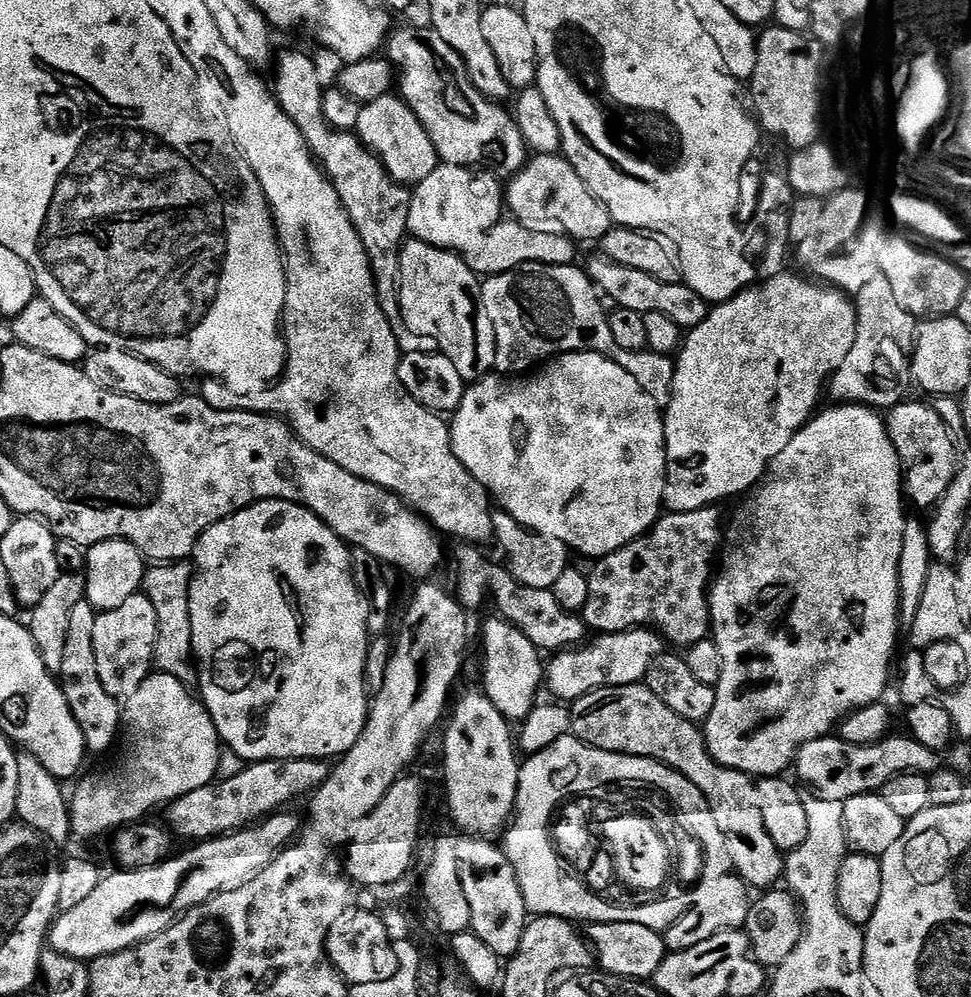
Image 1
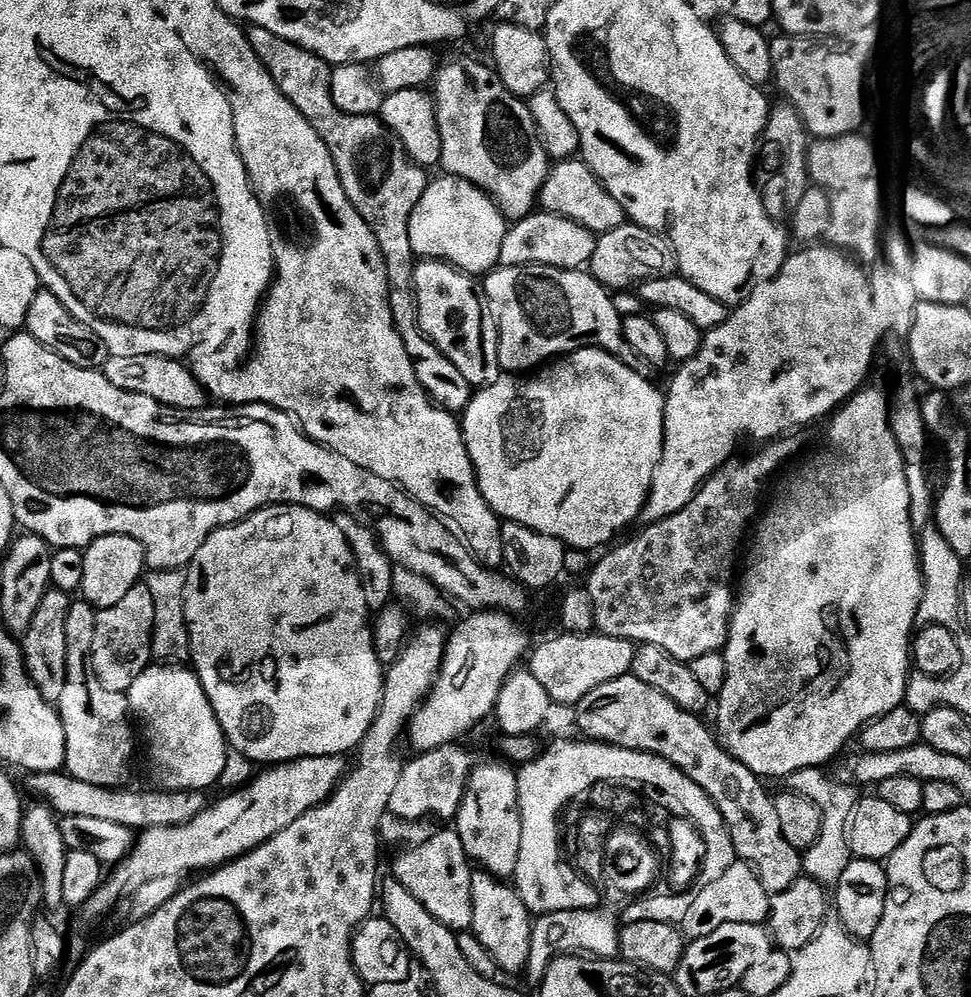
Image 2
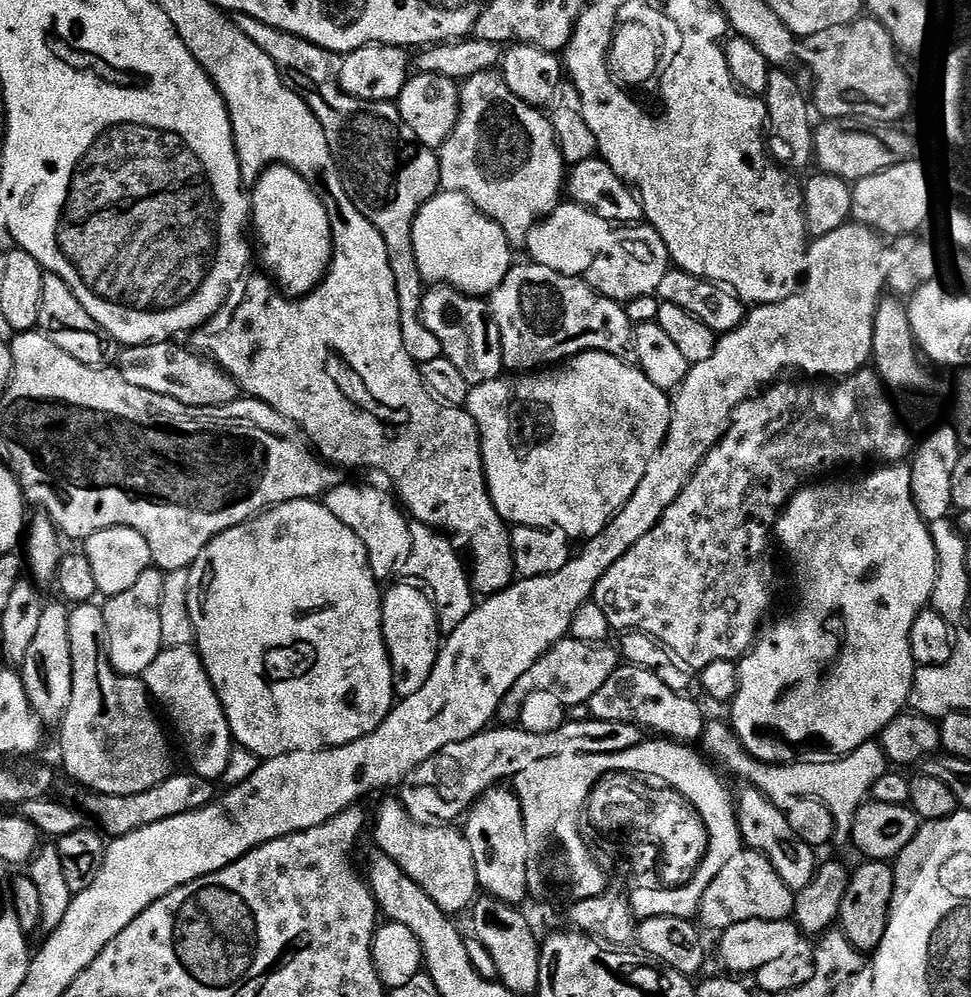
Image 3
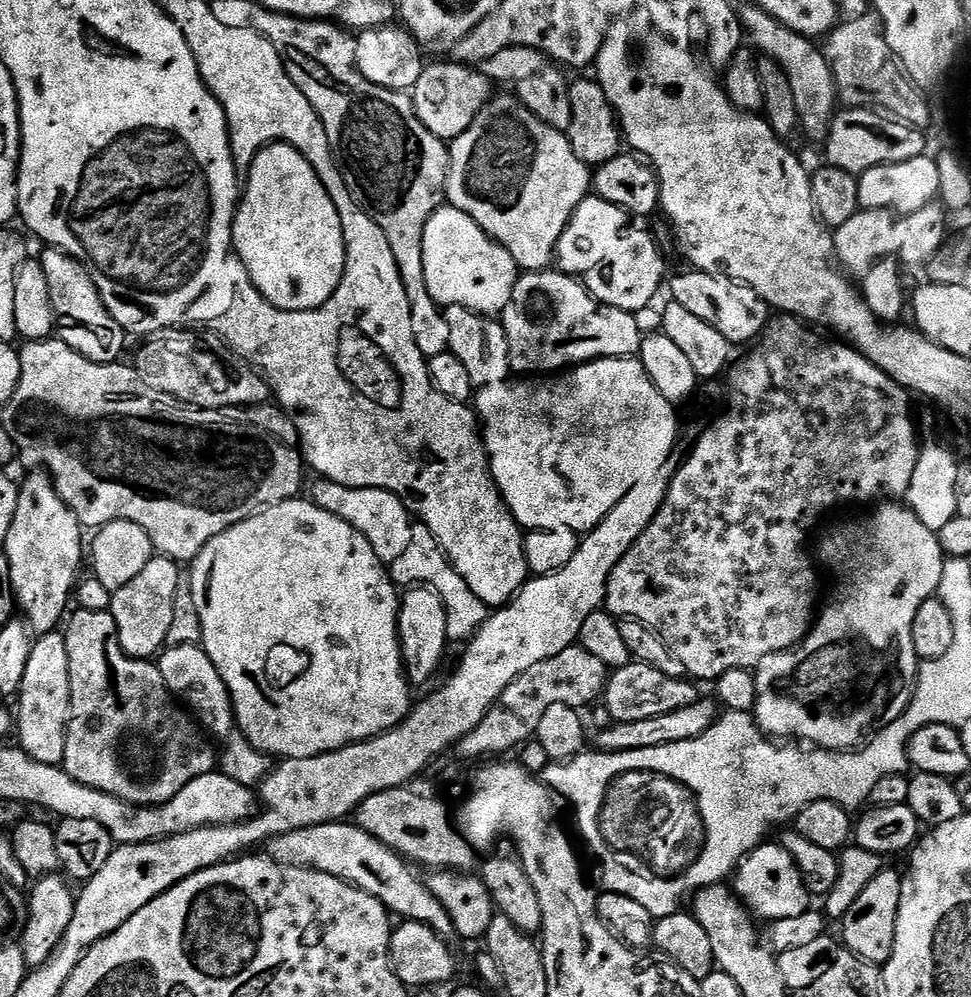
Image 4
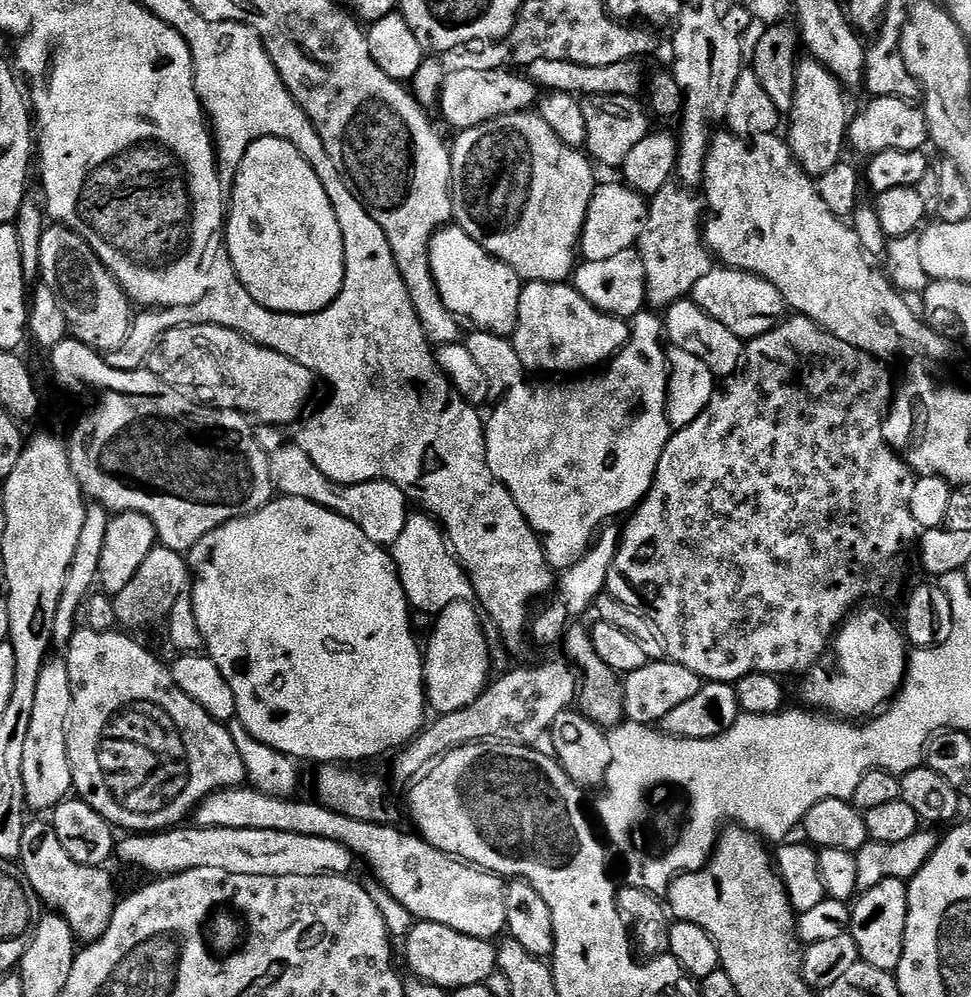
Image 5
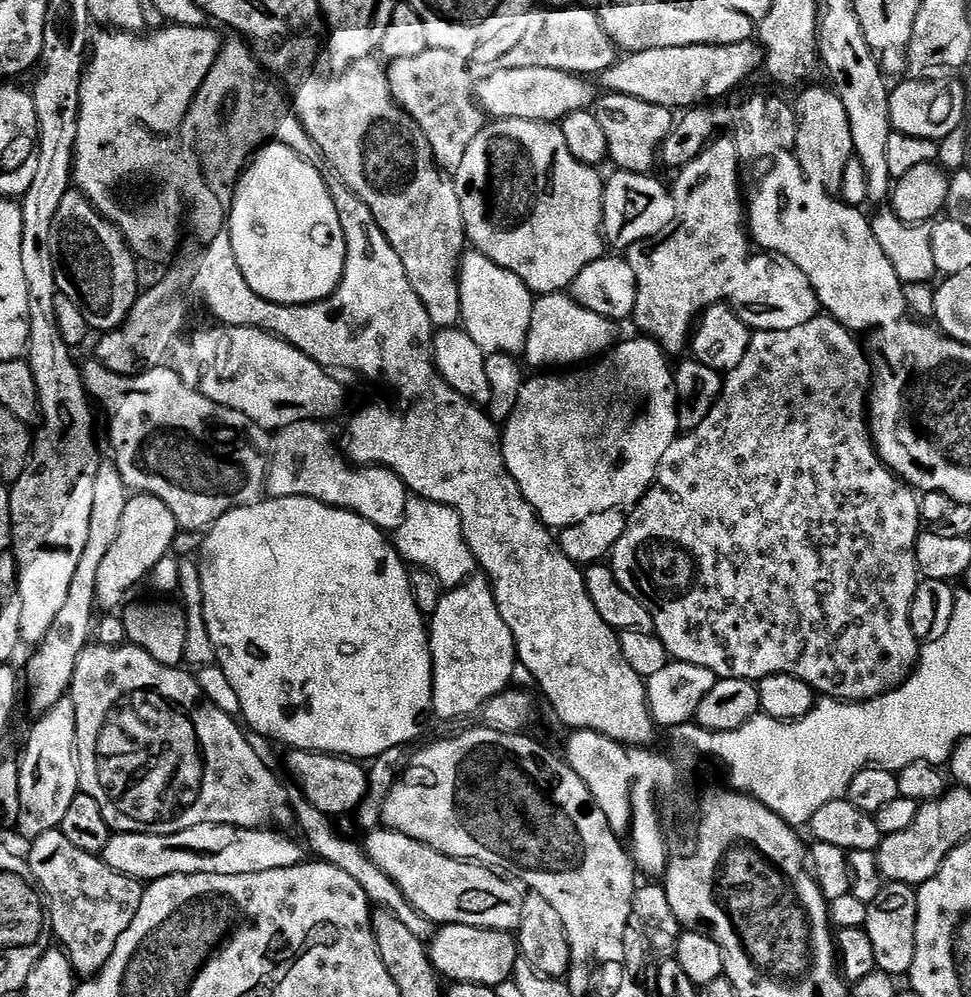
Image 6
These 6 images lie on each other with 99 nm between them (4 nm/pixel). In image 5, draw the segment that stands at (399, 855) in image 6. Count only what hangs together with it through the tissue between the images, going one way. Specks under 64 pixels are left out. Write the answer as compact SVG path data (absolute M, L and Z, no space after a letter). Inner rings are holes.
M241 786L239 788L222 788L218 792L211 792L199 806L197 806L194 813L194 824L198 828L229 828L230 830L278 830L279 832L285 832L286 834L306 834L307 836L313 836L314 838L330 838L331 840L337 840L340 844L345 844L348 849L352 851L353 857L365 860L366 863L372 867L371 875L375 879L380 881L380 884L386 891L390 893L392 897L398 902L402 902L402 906L406 906L406 910L410 910L410 914L417 921L427 922L430 924L441 924L442 926L450 926L450 930L458 930L462 934L467 936L473 936L474 938L482 938L483 940L492 940L496 938L499 932L505 931L508 919L506 918L506 894L504 889L506 887L505 881L501 877L497 876L494 872L486 872L483 868L477 868L473 865L464 863L463 860L457 860L455 856L448 856L444 852L439 852L434 846L430 846L419 835L411 834L407 836L406 833L400 829L400 826L389 826L387 824L373 824L370 820L355 820L349 816L343 816L341 812L335 812L329 808L325 808L323 804L319 802L311 802L307 804L306 801L300 800L300 798L293 799L280 799L278 797L270 797L265 793L258 792L251 786Z

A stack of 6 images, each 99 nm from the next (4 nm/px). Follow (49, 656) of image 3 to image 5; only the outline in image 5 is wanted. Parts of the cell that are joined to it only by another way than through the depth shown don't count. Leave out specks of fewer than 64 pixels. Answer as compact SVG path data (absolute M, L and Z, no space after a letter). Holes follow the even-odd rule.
M49 659L38 676L34 714L23 747L22 780L25 783L27 807L34 813L51 813L69 799L72 771L68 757L68 720L72 717L72 691L67 659Z

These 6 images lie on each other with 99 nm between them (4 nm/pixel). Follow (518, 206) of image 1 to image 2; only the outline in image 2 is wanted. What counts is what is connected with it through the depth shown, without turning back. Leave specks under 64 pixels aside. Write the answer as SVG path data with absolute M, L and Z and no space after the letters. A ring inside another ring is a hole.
M580 158L561 160L549 167L538 204L543 211L549 212L552 216L561 216L578 222L578 226L594 234L618 230L626 224L626 217L618 198L614 198L610 190L602 186L602 182L590 170L590 166Z

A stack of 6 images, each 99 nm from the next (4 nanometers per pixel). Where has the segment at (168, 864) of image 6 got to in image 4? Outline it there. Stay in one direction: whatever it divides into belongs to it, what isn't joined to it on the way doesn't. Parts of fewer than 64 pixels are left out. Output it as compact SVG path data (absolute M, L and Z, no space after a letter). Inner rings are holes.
M354 822L299 828L276 836L270 841L270 848L271 858L280 864L318 870L361 888L363 892L376 898L393 917L401 916L401 921L427 924L437 934L453 931L452 920L446 914L442 902L434 899L427 883L411 872L413 869L404 857L387 848L381 840L374 838Z

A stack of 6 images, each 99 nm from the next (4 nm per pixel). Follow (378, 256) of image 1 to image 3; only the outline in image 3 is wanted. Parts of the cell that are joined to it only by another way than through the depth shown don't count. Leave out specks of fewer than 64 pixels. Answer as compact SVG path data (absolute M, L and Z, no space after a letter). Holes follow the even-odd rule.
M237 15L234 23L236 27L242 29L242 31L244 31L244 33L258 46L262 46L262 50L266 50L266 54L270 54L272 61L275 62L281 70L285 73L293 72L302 83L309 84L309 86L312 87L309 92L306 92L306 99L310 106L310 110L318 118L318 122L322 122L322 130L326 130L326 142L330 142L330 150L334 154L336 165L340 167L344 177L344 189L346 190L346 194L350 194L354 206L358 206L358 210L362 210L362 214L366 214L368 221L370 221L370 223L382 234L382 242L386 242L386 250L390 254L390 270L394 270L394 286L398 290L398 310L400 311L400 321L402 322L402 346L406 346L406 354L410 354L410 358L417 364L417 366L425 364L426 362L434 362L435 360L441 359L444 355L443 348L439 344L438 338L427 329L426 322L423 321L423 298L426 293L426 281L424 281L422 274L418 270L418 258L414 254L414 230L412 229L414 222L416 221L416 215L420 213L420 207L426 203L427 200L431 200L440 188L439 155L437 155L433 149L427 148L427 146L414 134L414 130L410 130L410 126L406 126L406 122L402 118L399 107L397 107L393 101L360 100L357 97L344 92L343 89L340 88L340 84L337 80L334 64L332 68L333 57L324 48L319 48L317 44L312 44L309 40L303 40L301 36L295 36L289 32L280 32L276 28L266 26L266 22L258 22L249 16Z

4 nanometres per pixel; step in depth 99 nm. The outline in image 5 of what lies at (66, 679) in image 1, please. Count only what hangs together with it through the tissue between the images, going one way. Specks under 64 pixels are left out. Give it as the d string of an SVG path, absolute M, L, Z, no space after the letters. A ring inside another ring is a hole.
M87 626L77 627L72 633L71 640L66 645L66 659L70 674L70 690L72 691L72 717L68 720L68 757L72 771L72 787L75 795L84 800L117 829L128 828L134 834L153 834L157 831L172 830L181 823L183 816L191 817L199 804L211 794L222 788L239 788L246 780L246 766L243 765L242 755L238 752L234 738L227 723L215 720L190 694L186 694L172 677L172 669L167 663L163 664L156 656L151 656L136 640L131 640L123 631L113 630L99 632Z

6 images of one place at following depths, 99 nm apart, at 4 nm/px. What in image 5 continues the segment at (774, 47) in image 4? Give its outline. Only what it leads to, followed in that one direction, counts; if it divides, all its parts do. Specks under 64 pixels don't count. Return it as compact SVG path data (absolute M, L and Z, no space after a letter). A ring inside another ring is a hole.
M813 58L797 63L793 106L788 112L790 134L786 139L796 160L808 175L821 176L841 163L844 136L848 124L848 108L843 85L826 66Z

